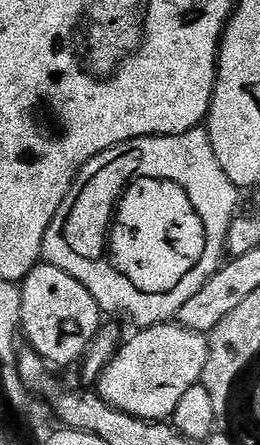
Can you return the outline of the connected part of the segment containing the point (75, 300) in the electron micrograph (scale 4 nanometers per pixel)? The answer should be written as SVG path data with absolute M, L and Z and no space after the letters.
M40 262L20 284L22 294L21 335L47 364L77 365L91 351L100 331L98 323L104 319L92 294L72 278L51 264Z

